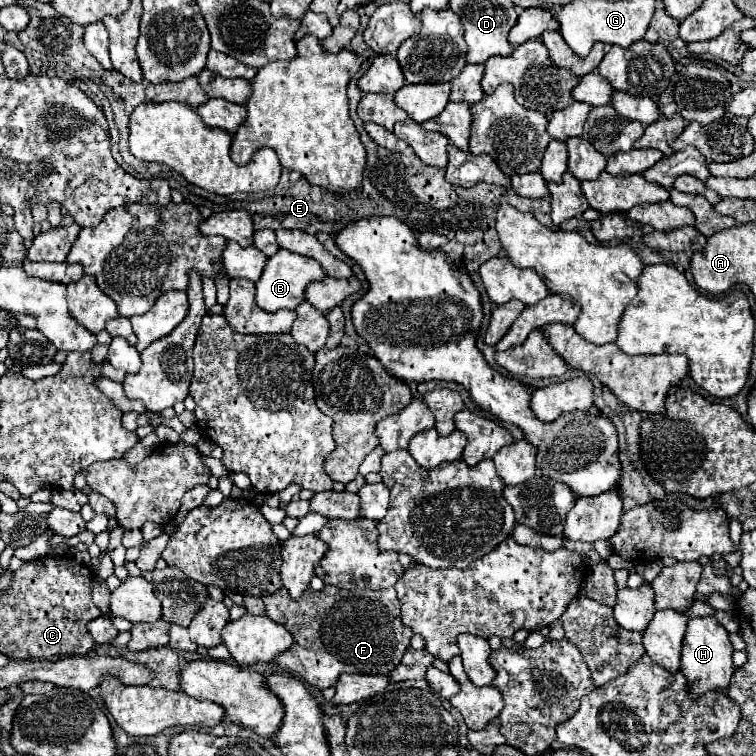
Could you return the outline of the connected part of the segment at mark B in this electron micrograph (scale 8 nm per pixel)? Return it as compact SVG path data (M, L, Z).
M279 249L275 255L271 255L267 259L267 265L259 277L259 281L255 283L255 299L257 305L269 313L279 311L279 309L295 309L305 297L303 291L311 281L319 281L325 277L325 271L321 269L321 265L309 257L303 257L299 253L291 253L291 251L283 251Z

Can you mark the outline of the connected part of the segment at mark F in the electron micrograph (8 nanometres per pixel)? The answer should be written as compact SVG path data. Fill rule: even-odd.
M285 587L275 591L273 595L263 597L265 613L287 627L291 631L295 643L283 651L275 661L279 667L297 673L303 681L317 689L325 689L335 685L341 673L367 673L367 675L389 675L401 661L405 649L409 647L409 639L413 631L401 623L401 609L395 595L395 587L389 589L361 589L361 591L347 591L339 587L327 587L323 591L307 591L301 599L293 601Z

